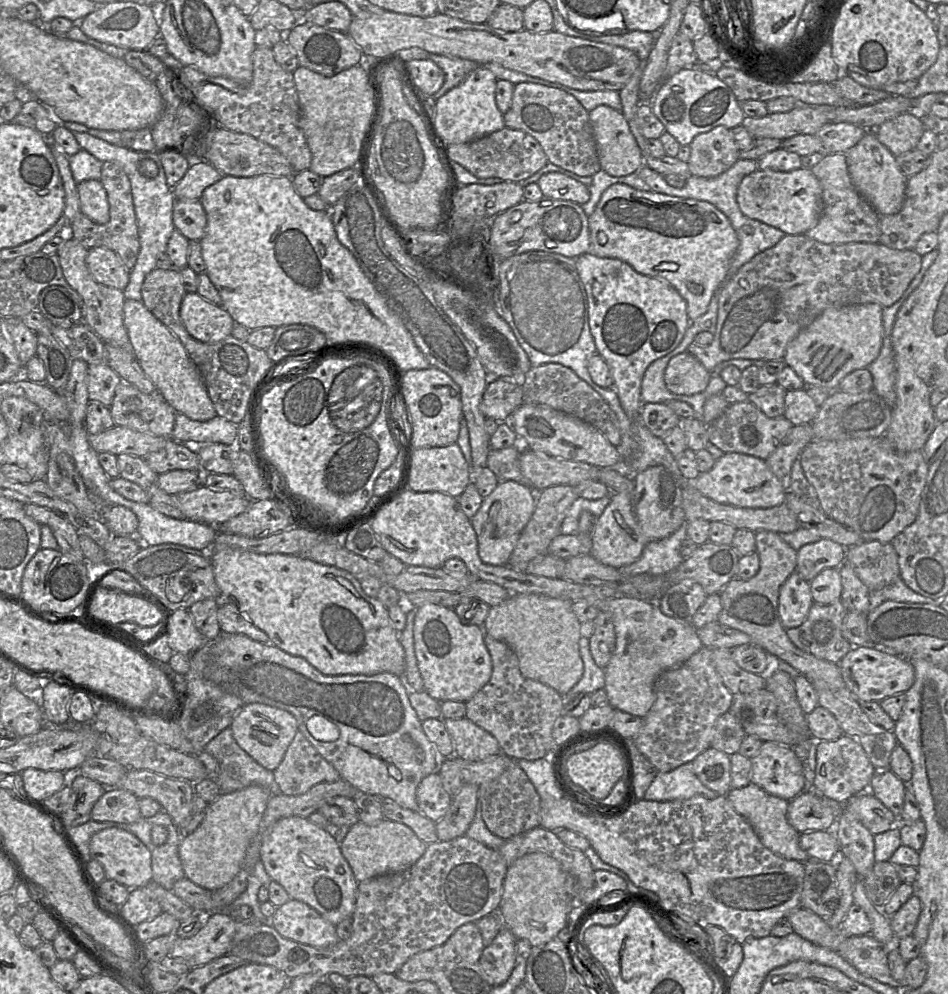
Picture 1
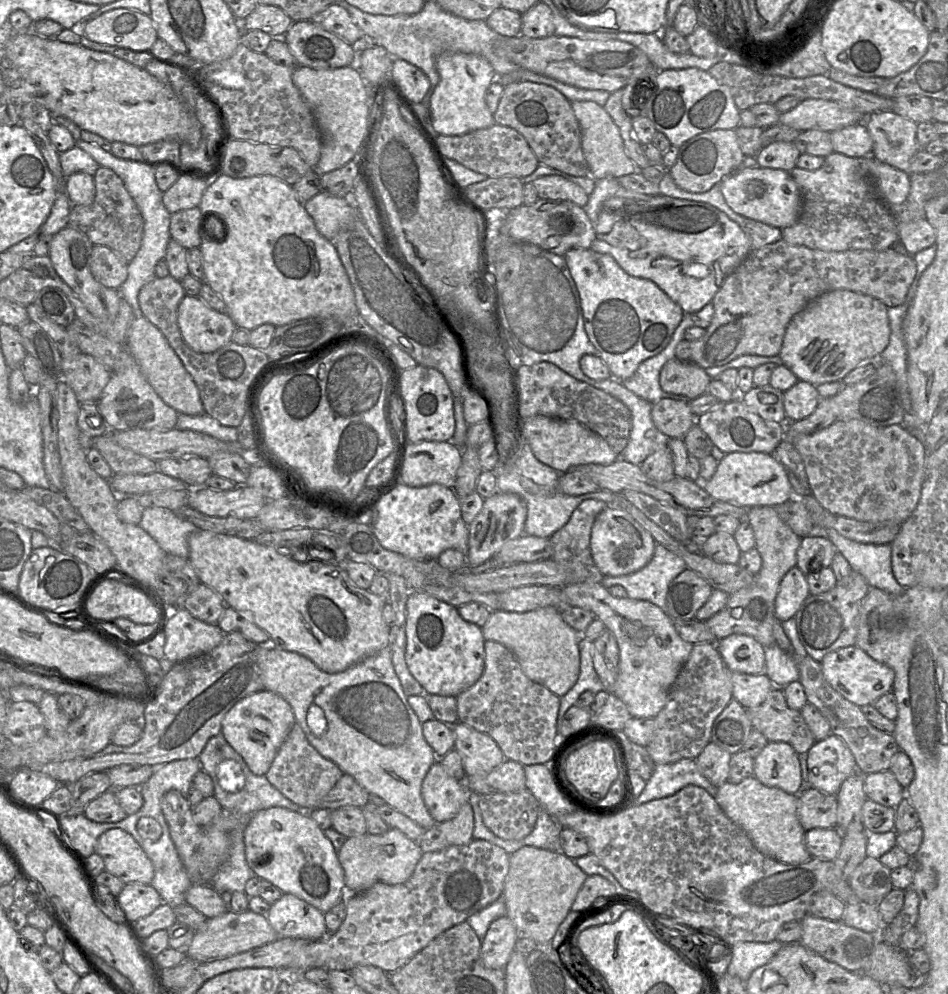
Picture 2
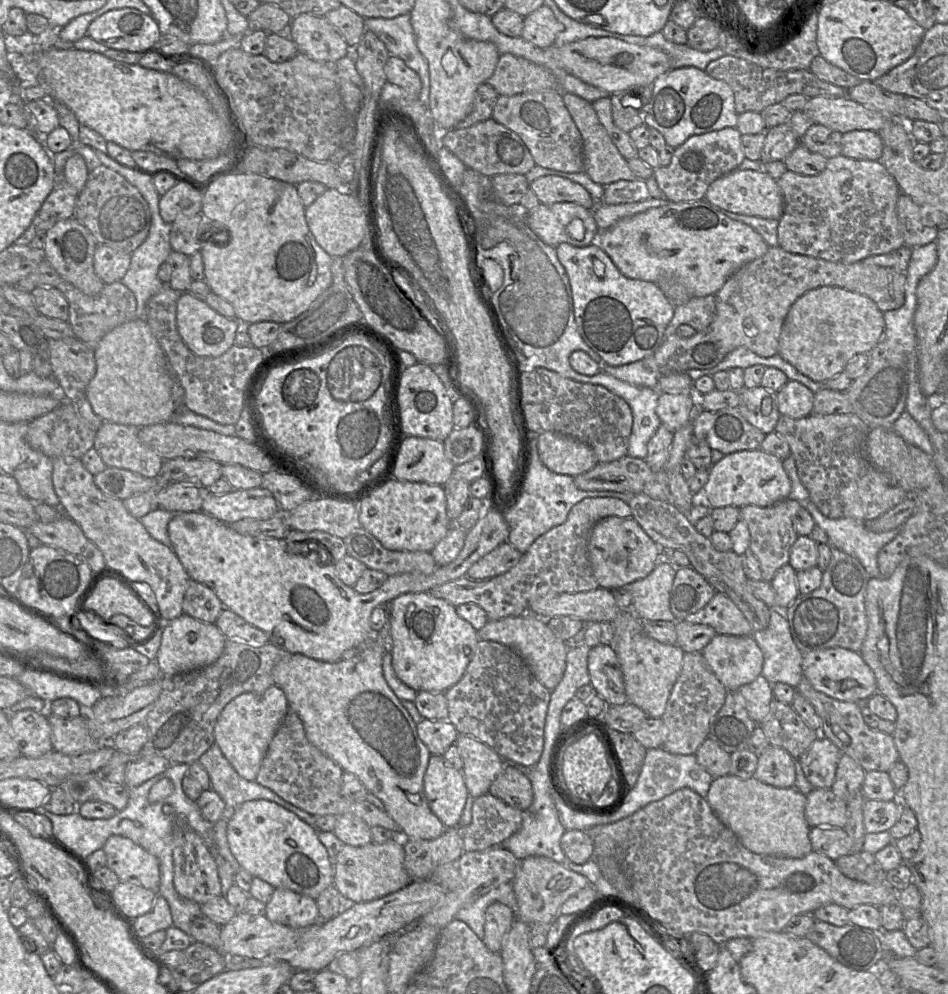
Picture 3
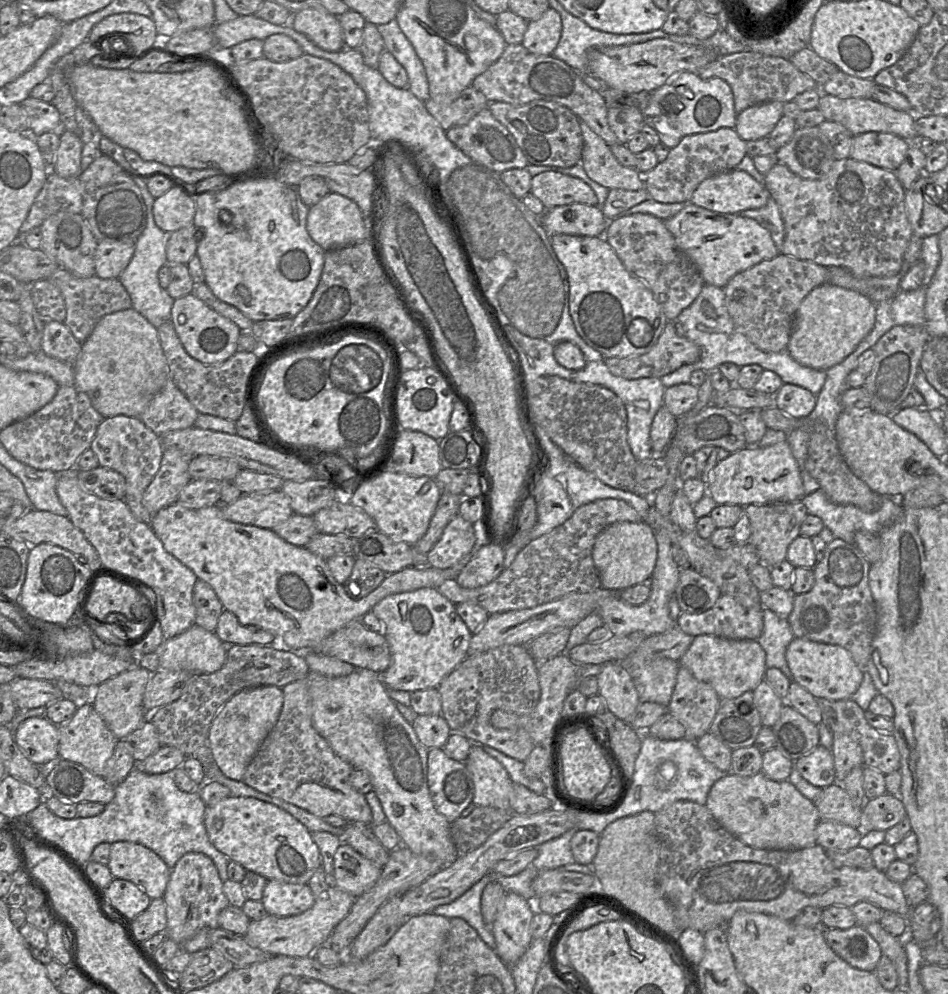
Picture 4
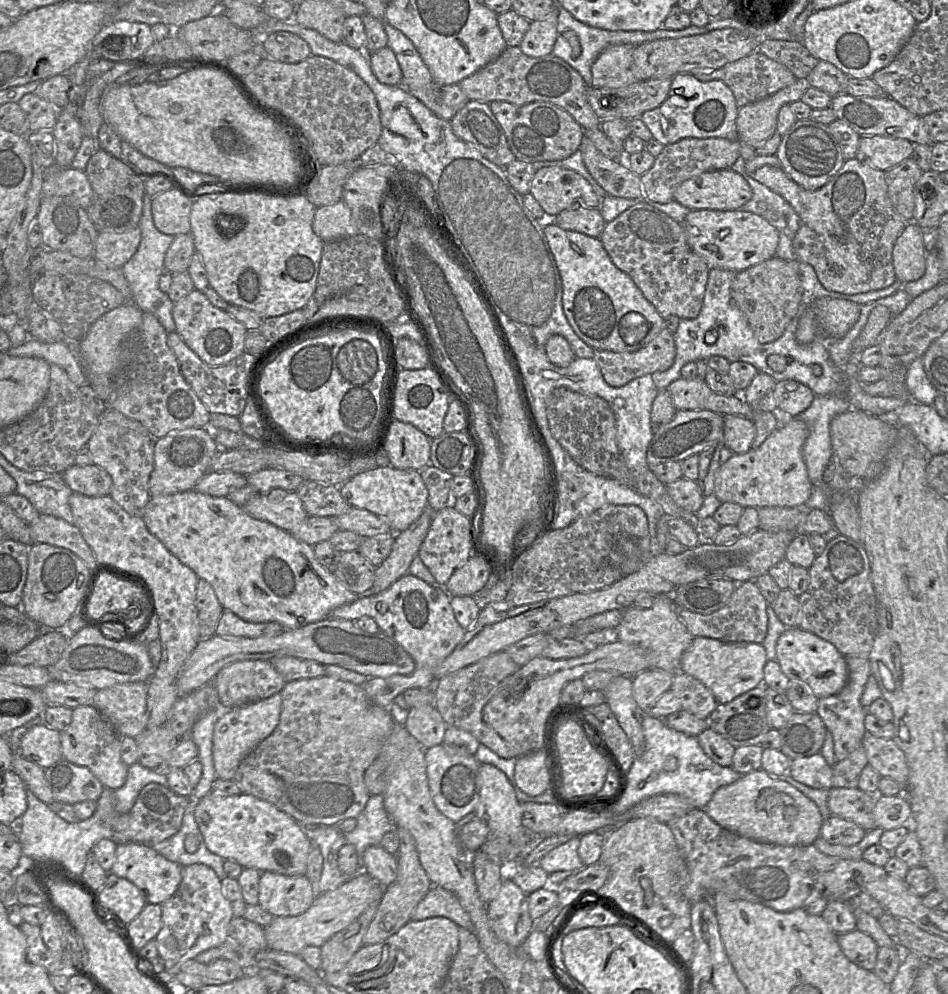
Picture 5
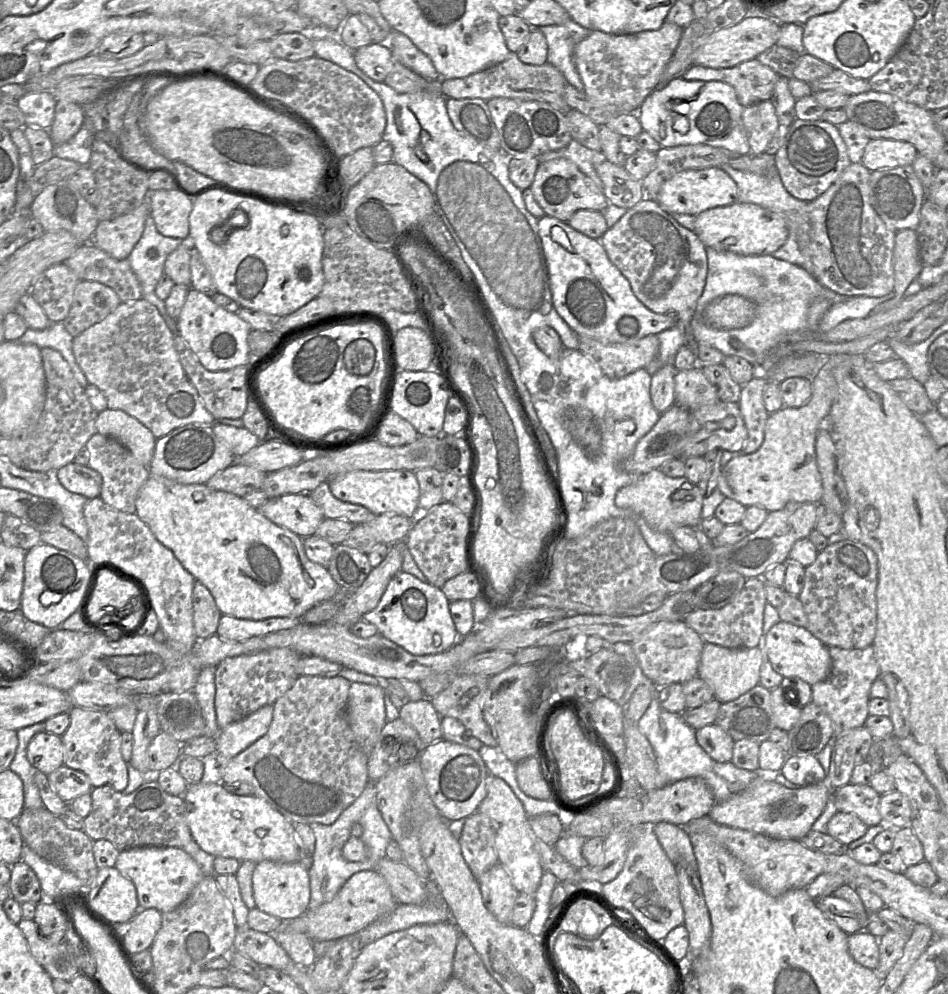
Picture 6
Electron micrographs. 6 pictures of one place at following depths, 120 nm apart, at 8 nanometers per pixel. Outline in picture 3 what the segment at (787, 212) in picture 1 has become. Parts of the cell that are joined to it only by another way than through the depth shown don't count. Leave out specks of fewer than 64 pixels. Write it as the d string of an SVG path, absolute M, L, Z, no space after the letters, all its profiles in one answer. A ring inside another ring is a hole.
M738 168L713 181L704 198L718 209L766 219L780 220L784 210L783 196L777 180L765 171Z

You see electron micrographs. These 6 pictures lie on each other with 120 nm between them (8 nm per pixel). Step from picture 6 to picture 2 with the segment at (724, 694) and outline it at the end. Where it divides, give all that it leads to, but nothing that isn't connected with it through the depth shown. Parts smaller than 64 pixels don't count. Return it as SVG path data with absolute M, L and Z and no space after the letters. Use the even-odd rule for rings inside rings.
M732 634L715 645L730 671L750 675L765 672L764 647L753 637Z

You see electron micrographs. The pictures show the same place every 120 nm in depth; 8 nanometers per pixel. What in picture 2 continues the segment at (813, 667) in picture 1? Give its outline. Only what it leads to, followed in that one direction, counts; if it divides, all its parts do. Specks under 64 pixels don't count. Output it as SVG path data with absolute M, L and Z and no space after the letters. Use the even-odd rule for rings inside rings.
M756 506L747 509L746 521L753 529L755 549L762 558L762 566L755 580L749 587L740 589L729 595L726 606L717 614L704 621L713 632L716 640L732 634L743 634L753 637L763 647L776 645L773 636L775 617L775 599L781 580L797 563L797 550L801 537L796 535L779 517L772 506Z

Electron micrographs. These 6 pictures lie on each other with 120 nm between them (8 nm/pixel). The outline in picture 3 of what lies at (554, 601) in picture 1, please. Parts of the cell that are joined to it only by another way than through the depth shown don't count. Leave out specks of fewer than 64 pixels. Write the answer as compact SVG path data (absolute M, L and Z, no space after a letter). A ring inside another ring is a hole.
M530 612L516 617L489 620L478 630L478 637L480 640L499 642L515 650L526 661L536 678L552 691L563 677L569 649L565 642L554 635L546 620Z

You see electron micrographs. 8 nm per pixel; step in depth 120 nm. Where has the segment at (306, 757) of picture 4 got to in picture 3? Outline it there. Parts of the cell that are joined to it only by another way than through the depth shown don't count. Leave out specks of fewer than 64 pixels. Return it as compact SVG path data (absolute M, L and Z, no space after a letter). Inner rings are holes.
M288 707L286 716L273 736L263 758L255 781L286 802L313 815L333 815L339 817L353 814L361 818L369 827L380 826L400 835L396 822L375 805L346 798L341 791L344 770L322 753L306 738L302 721L297 713Z

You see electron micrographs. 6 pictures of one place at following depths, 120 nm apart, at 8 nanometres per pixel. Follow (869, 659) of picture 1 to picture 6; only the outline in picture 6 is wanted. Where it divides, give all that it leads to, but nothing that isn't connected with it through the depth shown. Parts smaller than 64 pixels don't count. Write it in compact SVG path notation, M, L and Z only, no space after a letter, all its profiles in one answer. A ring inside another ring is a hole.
M785 621L773 625L765 635L763 660L768 660L773 669L783 677L798 677L810 685L826 679L831 670L828 647L805 627Z

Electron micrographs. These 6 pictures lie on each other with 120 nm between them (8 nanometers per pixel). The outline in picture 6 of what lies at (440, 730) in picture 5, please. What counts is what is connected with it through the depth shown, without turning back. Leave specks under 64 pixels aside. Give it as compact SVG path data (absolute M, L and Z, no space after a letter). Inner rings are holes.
M424 697L418 701L406 701L399 710L399 717L417 731L425 745L443 739L441 716L430 699Z

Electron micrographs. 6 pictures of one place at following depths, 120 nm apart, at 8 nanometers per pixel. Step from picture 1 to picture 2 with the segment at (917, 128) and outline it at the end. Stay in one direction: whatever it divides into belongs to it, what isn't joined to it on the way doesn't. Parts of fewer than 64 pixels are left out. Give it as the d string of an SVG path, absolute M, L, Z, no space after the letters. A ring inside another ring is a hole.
M886 111L869 115L865 125L873 141L871 156L912 175L910 162L919 150L917 123L893 111Z

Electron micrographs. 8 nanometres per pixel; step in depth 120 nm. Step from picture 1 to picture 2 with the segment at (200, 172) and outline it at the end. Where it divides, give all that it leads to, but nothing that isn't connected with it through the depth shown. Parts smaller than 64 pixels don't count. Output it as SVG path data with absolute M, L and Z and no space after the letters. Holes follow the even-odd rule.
M187 172L162 195L162 202L170 214L197 207L212 176Z

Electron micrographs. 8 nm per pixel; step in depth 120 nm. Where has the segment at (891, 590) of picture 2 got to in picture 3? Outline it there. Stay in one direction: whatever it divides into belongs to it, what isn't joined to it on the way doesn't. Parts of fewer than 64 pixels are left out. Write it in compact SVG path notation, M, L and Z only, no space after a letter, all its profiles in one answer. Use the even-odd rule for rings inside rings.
M811 500L803 505L812 515L816 525L826 532L831 547L857 558L870 578L882 577L877 562L878 553L898 534L898 529L873 532L865 525L865 521L869 520L833 519L823 515Z

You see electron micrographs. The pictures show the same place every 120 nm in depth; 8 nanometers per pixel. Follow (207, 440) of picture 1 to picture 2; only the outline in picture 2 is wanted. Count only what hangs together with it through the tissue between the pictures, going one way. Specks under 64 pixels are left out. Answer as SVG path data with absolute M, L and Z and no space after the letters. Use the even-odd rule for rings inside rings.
M178 413L175 428L207 434L224 442L235 442L238 435L237 428L223 426L208 414L186 415Z

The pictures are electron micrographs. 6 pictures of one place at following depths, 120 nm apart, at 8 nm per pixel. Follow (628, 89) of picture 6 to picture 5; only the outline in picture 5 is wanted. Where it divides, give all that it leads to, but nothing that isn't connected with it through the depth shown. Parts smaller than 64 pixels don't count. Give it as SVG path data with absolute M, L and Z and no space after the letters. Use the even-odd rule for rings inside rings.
M619 44L609 46L604 49L599 56L596 58L594 63L592 64L592 83L593 87L608 87L608 88L619 88L630 85L636 81L643 81L637 80L633 71L632 71L632 55L637 45L630 45L630 44Z

